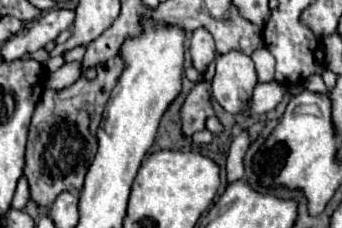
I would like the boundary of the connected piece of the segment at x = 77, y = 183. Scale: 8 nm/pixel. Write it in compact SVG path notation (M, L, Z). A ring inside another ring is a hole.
M114 56L110 62L96 66L96 78L88 80L86 76L78 78L70 88L50 90L46 88L30 124L28 146L26 146L26 168L24 176L30 186L30 198L38 206L50 206L54 198L68 190L80 192L84 186L86 170L94 160L98 150L98 124L102 120L104 106L110 98L112 84L118 82L122 72L122 58Z

